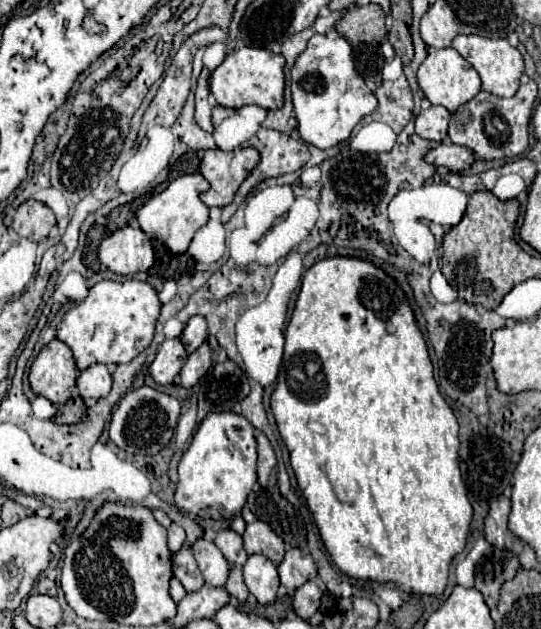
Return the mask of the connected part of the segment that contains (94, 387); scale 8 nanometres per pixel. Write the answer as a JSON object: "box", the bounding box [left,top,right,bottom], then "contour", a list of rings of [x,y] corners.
{"box":[77,364,111,400],"contour":[[[93,364],[77,376],[77,390],[83,400],[99,400],[111,390],[111,376],[103,364]]]}

